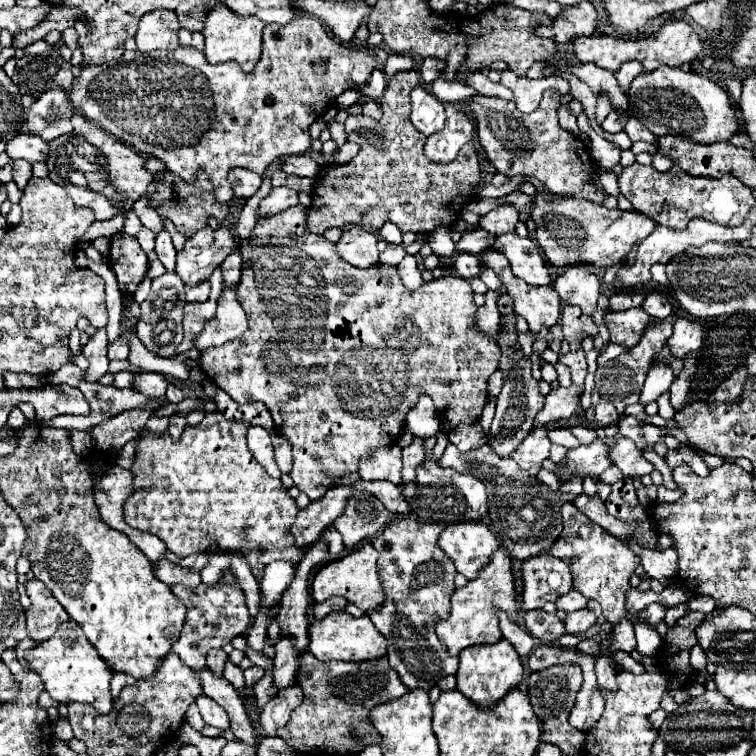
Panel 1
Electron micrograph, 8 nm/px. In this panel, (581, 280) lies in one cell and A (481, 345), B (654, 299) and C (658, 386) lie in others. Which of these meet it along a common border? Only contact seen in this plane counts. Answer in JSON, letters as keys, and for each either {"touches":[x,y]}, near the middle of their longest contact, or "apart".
{"A":"apart","B":"apart","C":"apart"}

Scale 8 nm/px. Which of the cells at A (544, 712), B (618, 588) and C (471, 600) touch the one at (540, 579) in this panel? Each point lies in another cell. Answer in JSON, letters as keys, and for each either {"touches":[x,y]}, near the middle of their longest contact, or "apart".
{"A":"apart","B":{"touches":[564,563]},"C":{"touches":[517,603]}}

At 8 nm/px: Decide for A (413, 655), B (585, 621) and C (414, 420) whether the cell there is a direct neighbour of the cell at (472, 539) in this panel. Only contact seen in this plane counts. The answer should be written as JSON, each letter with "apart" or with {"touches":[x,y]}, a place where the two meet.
{"A":{"touches":[445,553]},"B":"apart","C":"apart"}

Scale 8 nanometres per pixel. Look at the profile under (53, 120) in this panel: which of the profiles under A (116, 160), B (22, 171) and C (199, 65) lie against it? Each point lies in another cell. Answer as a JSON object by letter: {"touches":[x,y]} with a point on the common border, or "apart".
{"A":{"touches":[65,133]},"B":"apart","C":{"touches":[70,101]}}

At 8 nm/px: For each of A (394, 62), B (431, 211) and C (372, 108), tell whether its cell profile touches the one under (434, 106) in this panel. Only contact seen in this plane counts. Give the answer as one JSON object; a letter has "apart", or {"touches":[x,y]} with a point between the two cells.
{"A":"apart","B":{"touches":[416,128]},"C":"apart"}

